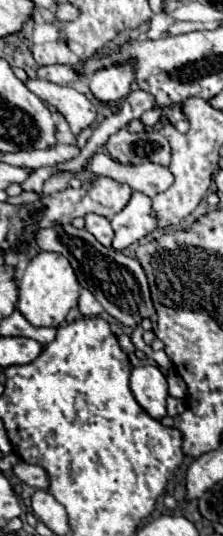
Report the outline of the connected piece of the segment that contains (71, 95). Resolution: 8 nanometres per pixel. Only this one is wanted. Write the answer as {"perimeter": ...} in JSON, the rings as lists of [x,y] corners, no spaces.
{"perimeter":[[[28,80],[28,90],[32,90],[42,102],[52,104],[70,124],[74,138],[78,138],[80,130],[88,128],[96,118],[94,104],[70,86],[58,86],[48,80]]]}

